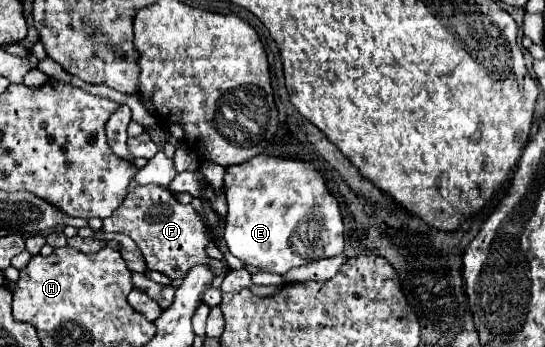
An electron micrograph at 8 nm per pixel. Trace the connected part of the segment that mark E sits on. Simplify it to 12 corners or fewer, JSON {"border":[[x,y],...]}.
{"border":[[262,153],[226,169],[224,239],[284,275],[344,251],[324,175]]}

